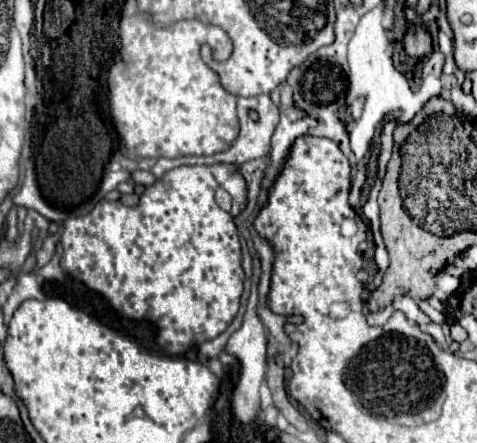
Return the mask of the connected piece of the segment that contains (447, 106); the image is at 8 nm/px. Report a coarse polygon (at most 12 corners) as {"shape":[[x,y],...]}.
{"shape":[[441,96],[431,98],[421,110],[431,114],[457,114],[455,106]]}

